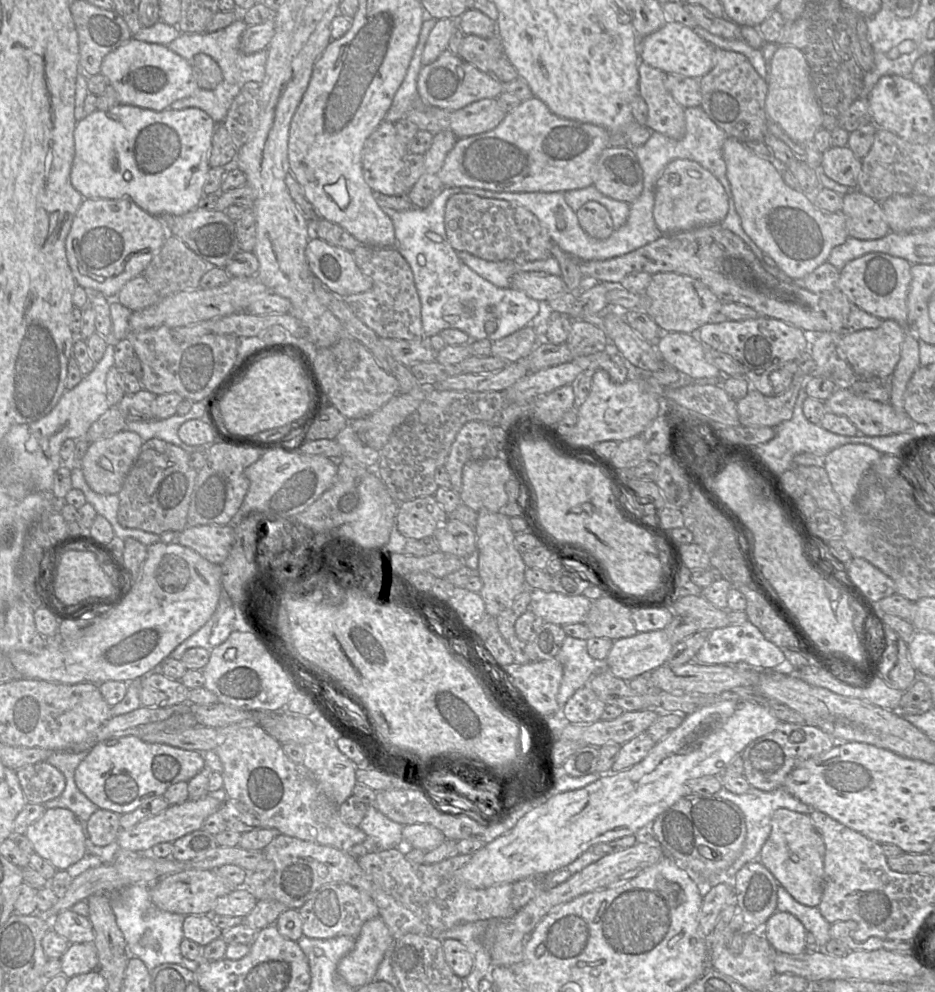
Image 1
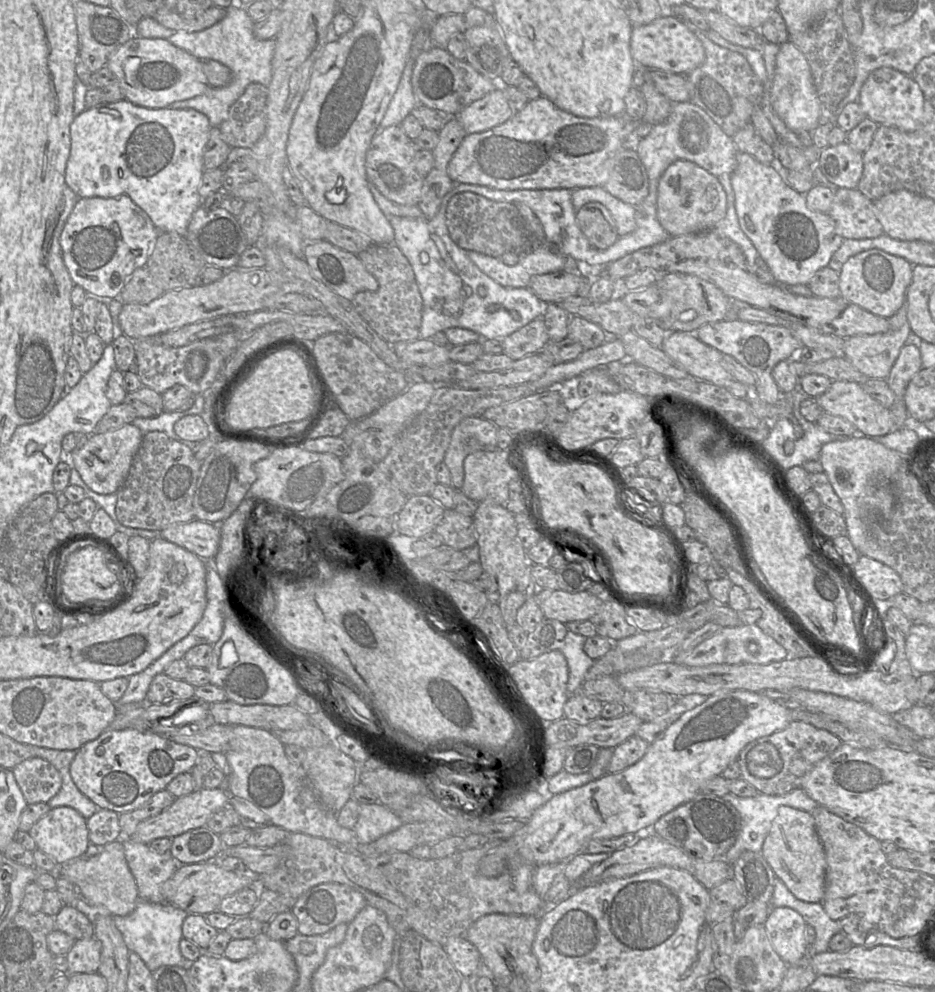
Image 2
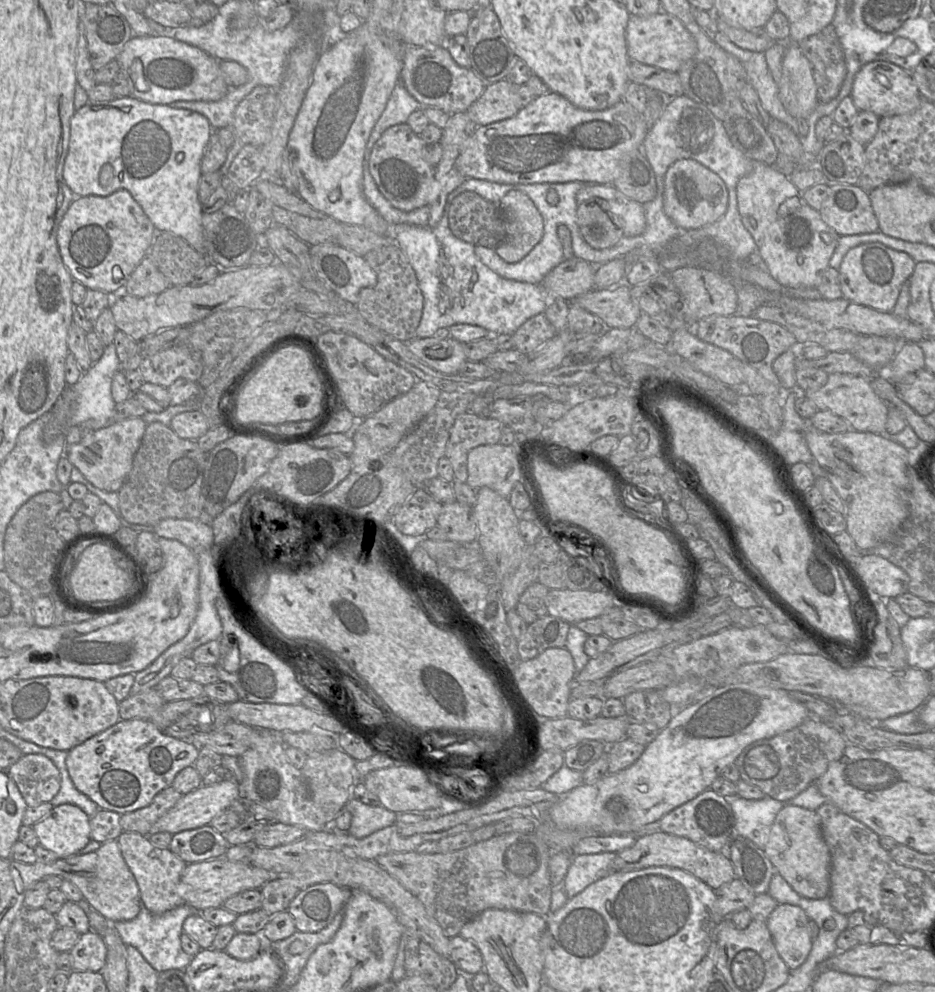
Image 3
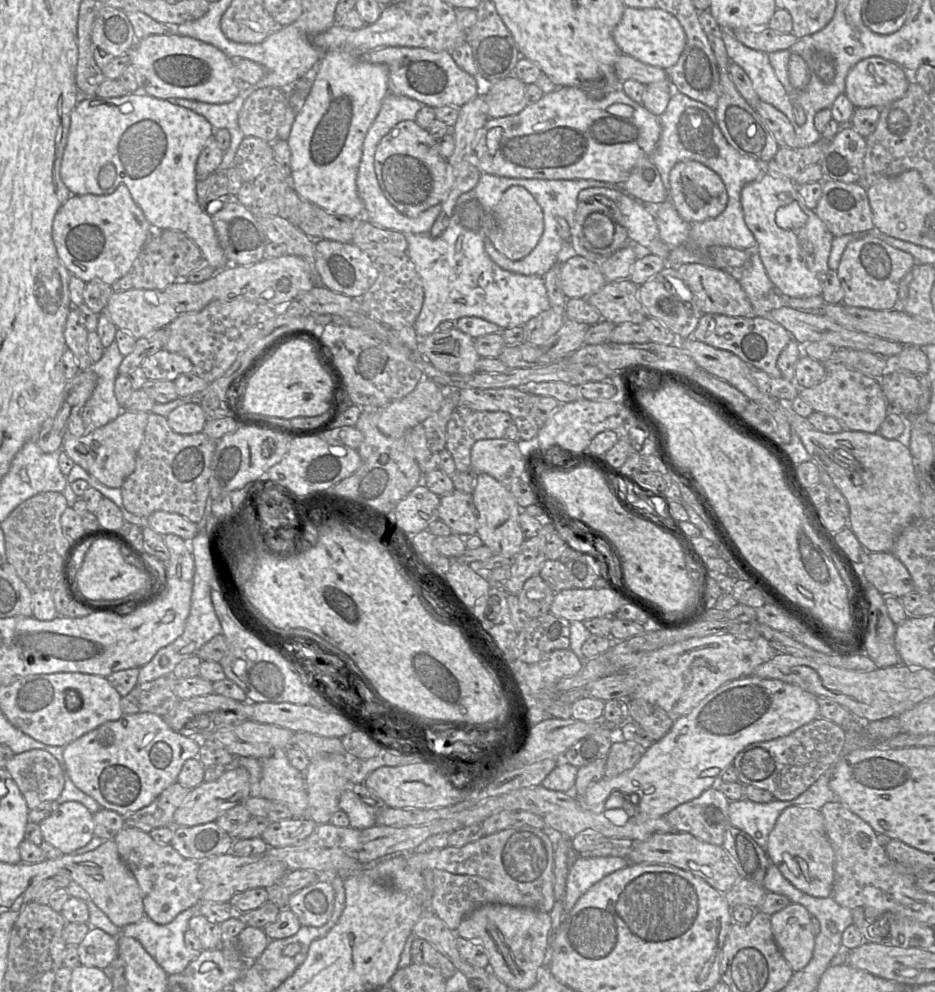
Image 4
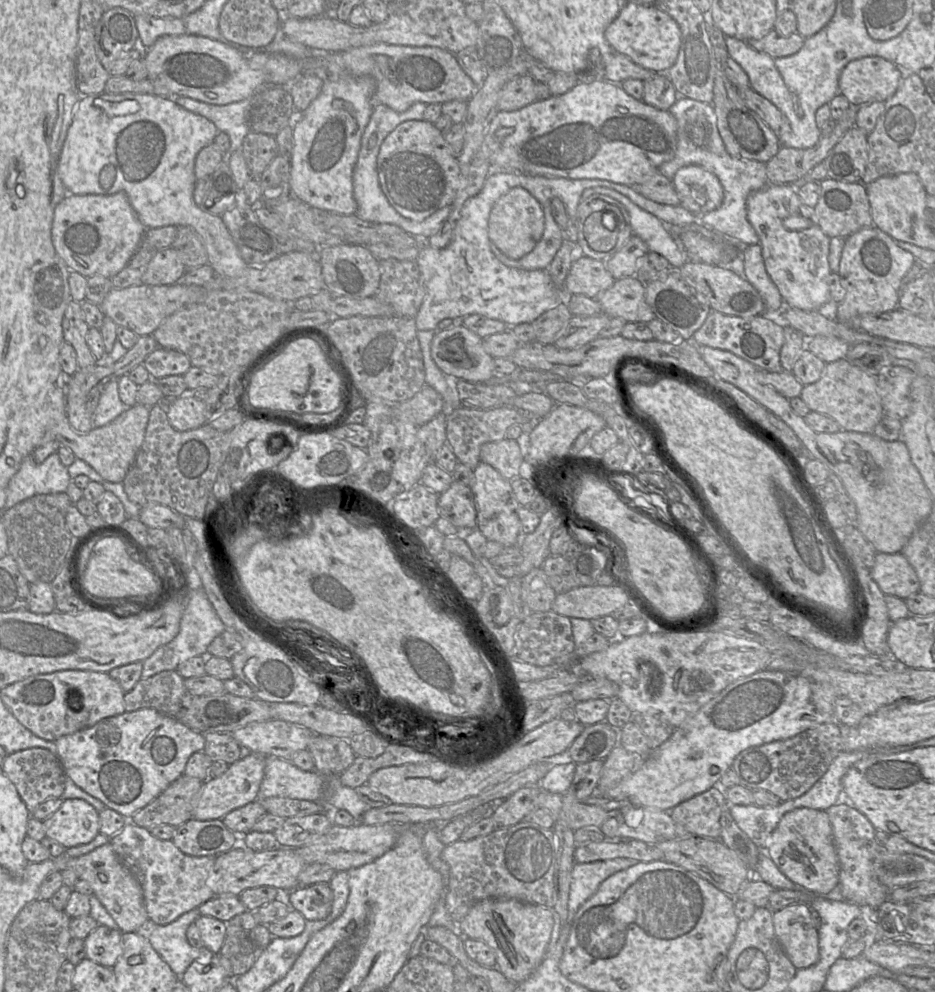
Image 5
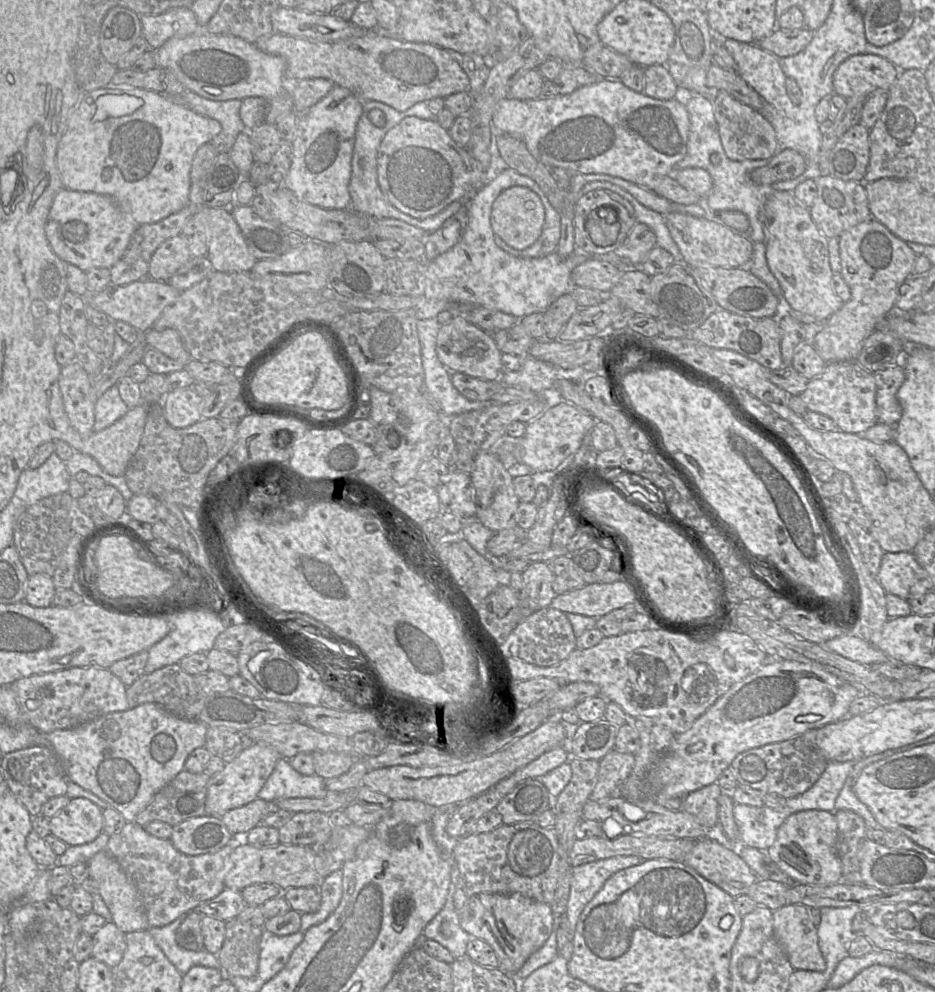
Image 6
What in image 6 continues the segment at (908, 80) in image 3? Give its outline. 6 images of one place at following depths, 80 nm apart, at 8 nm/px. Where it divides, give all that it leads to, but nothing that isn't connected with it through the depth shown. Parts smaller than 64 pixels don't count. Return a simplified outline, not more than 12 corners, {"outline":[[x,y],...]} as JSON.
{"outline":[[873,54],[844,60],[834,94],[867,98],[889,90],[897,68]]}

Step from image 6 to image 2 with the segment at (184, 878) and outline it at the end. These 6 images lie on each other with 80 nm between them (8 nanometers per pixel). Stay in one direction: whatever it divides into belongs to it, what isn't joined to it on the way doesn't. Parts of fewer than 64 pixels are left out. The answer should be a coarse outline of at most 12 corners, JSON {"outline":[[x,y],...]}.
{"outline":[[122,837],[139,899],[166,903],[161,885],[179,864]]}

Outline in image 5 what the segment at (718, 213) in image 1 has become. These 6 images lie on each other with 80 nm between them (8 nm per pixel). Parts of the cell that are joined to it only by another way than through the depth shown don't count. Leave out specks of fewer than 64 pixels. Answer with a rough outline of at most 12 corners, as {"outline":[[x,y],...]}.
{"outline":[[690,164],[672,179],[680,206],[696,216],[719,208],[716,175]]}

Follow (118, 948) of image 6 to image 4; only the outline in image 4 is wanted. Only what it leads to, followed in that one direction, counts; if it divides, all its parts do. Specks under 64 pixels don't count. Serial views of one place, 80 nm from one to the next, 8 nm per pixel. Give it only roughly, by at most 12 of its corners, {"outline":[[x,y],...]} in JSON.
{"outline":[[90,928],[77,945],[80,964],[109,970],[118,939]]}

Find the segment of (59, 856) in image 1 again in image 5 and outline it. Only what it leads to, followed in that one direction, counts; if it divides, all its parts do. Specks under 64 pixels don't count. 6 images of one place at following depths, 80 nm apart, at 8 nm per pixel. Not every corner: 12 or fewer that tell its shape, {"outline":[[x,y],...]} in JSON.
{"outline":[[66,799],[43,825],[47,838],[71,848],[99,833],[99,812]]}

